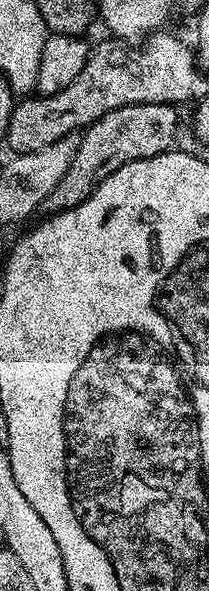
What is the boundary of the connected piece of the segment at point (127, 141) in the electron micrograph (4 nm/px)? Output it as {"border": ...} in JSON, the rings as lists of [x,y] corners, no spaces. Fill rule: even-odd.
{"border":[[[130,104],[121,106],[90,124],[80,135],[77,154],[73,154],[73,162],[69,162],[65,178],[61,178],[53,194],[45,198],[41,205],[42,211],[54,214],[77,206],[91,196],[102,180],[121,170],[121,166],[128,164],[130,160],[153,158],[168,151],[176,143],[176,135],[181,128],[179,116],[175,112],[178,111],[173,104]]]}

